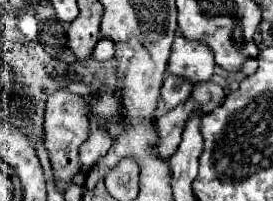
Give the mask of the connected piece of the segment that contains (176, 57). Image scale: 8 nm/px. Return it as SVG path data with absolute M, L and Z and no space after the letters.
M177 35L167 69L191 83L199 83L211 79L215 61L207 43L195 43L191 39L183 39L183 35Z

